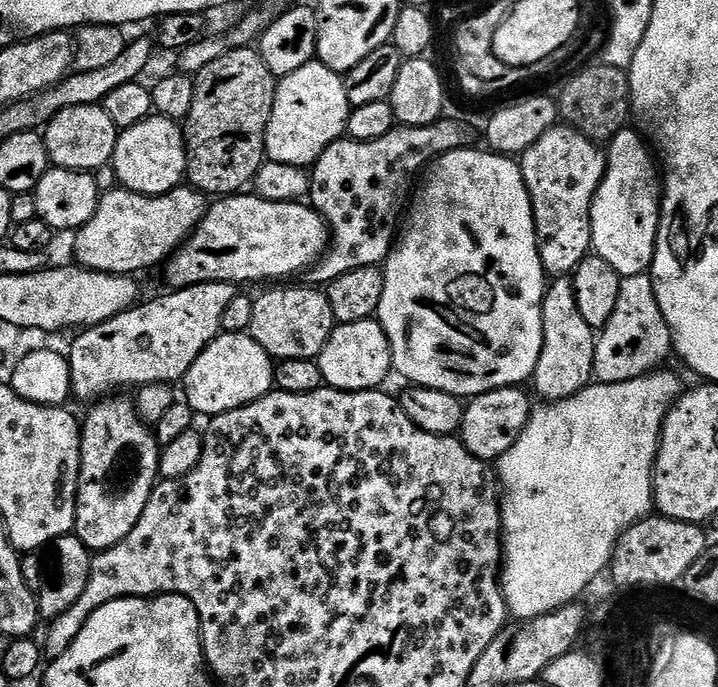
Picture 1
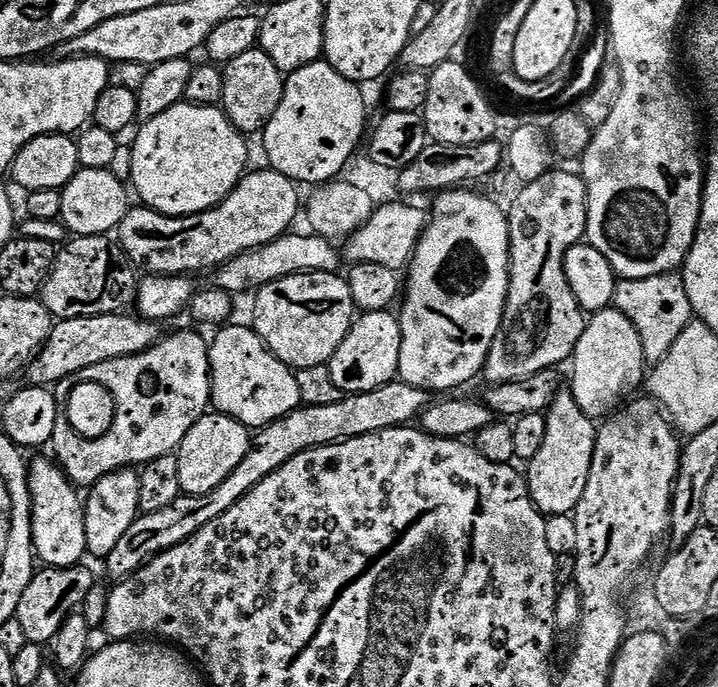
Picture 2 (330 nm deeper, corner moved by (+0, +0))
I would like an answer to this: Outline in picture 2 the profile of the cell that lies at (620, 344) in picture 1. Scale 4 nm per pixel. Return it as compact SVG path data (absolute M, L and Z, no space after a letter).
M679 271L658 274L654 278L617 279L614 306L634 322L634 328L642 338L644 359L652 366L670 354L670 346L678 342L682 330L694 320L690 294L686 294L686 281Z

